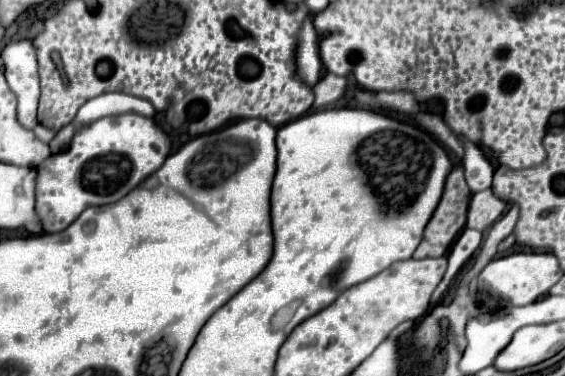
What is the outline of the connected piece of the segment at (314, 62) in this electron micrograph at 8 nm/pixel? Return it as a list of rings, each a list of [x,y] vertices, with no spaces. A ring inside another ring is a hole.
[[[307,19],[303,23],[303,29],[299,33],[299,49],[297,49],[297,75],[307,83],[307,85],[315,85],[319,81],[321,75],[321,61],[319,61],[319,53],[317,53],[317,45],[315,45],[315,29],[311,19]]]

